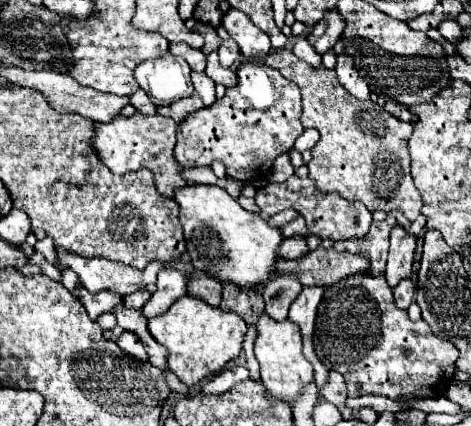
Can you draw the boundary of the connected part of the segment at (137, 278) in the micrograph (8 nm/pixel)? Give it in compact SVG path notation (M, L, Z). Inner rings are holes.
M57 249L57 257L59 257L61 265L73 269L79 275L81 285L91 293L111 289L121 295L129 295L137 289L143 289L149 283L155 283L157 271L163 269L165 265L169 265L169 263L153 261L143 271L137 271L127 265L107 261L103 257L85 259L85 257L77 257L73 253L67 253L63 249Z

